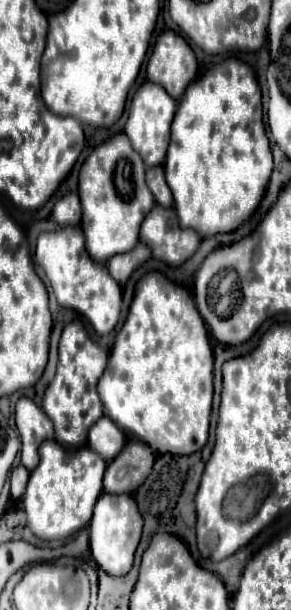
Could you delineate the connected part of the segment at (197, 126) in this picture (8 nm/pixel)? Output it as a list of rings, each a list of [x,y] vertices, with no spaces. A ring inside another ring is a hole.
[[[225,60],[219,68],[211,68],[205,76],[197,78],[179,100],[177,114],[171,124],[167,160],[167,184],[173,192],[173,208],[181,228],[193,228],[199,236],[215,236],[235,232],[257,210],[267,182],[273,172],[273,154],[265,134],[261,90],[253,70],[239,60]]]

